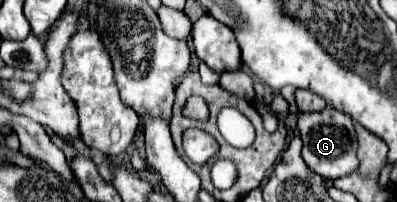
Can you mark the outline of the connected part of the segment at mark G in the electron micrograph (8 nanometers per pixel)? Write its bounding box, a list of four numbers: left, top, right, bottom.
[298,105,358,179]

